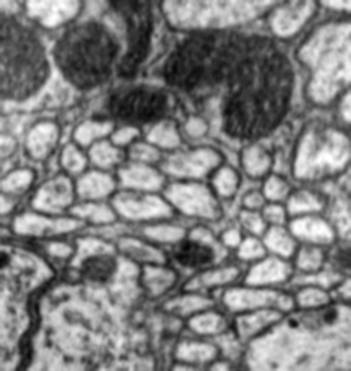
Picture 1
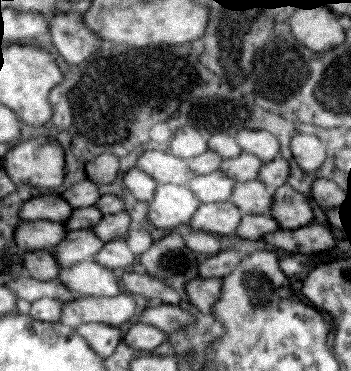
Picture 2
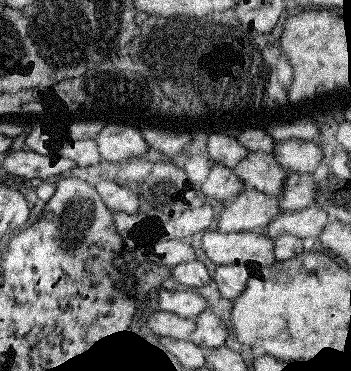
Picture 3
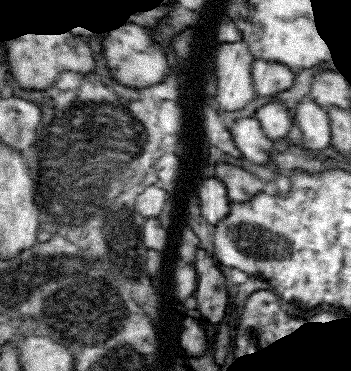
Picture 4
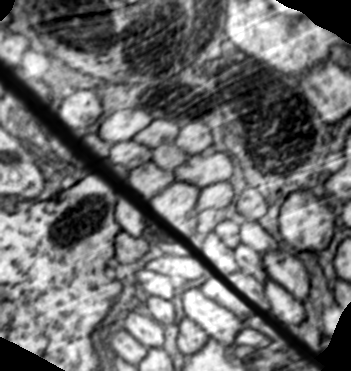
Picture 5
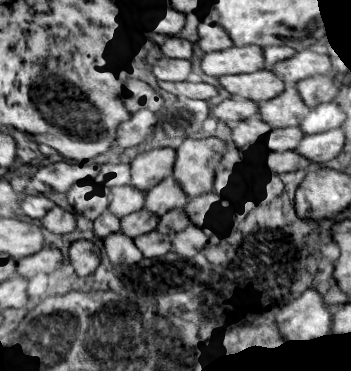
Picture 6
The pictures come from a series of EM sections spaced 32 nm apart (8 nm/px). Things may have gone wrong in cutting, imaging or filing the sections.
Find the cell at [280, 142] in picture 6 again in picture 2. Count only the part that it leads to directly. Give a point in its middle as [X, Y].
[84, 218]

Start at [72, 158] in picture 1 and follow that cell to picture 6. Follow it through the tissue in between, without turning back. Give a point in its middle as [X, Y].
[108, 223]

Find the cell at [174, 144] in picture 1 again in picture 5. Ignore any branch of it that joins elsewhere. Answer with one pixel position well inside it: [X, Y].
[195, 137]

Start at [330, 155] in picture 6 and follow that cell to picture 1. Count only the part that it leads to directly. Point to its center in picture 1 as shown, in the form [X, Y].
[296, 204]

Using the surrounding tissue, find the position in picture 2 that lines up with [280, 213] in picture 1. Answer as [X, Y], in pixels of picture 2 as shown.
[79, 217]

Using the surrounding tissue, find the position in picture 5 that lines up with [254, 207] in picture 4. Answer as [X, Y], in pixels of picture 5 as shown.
[106, 240]

